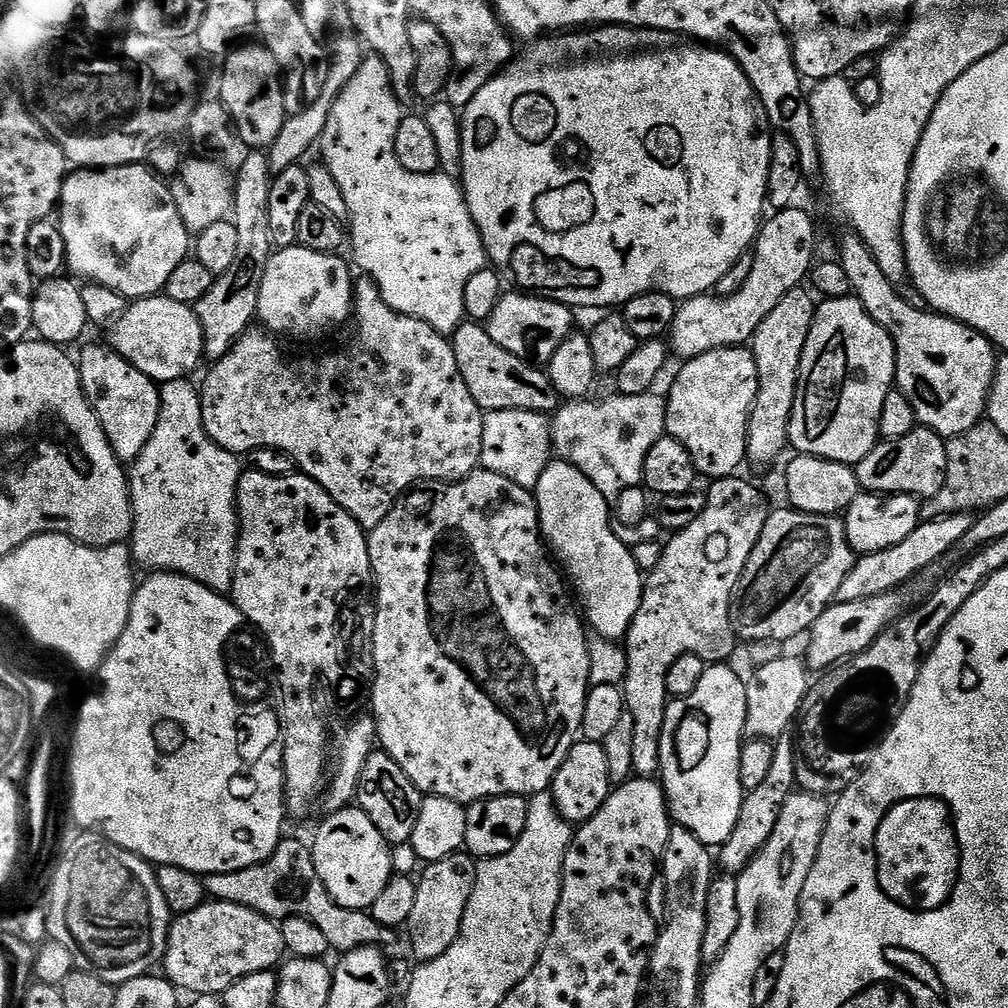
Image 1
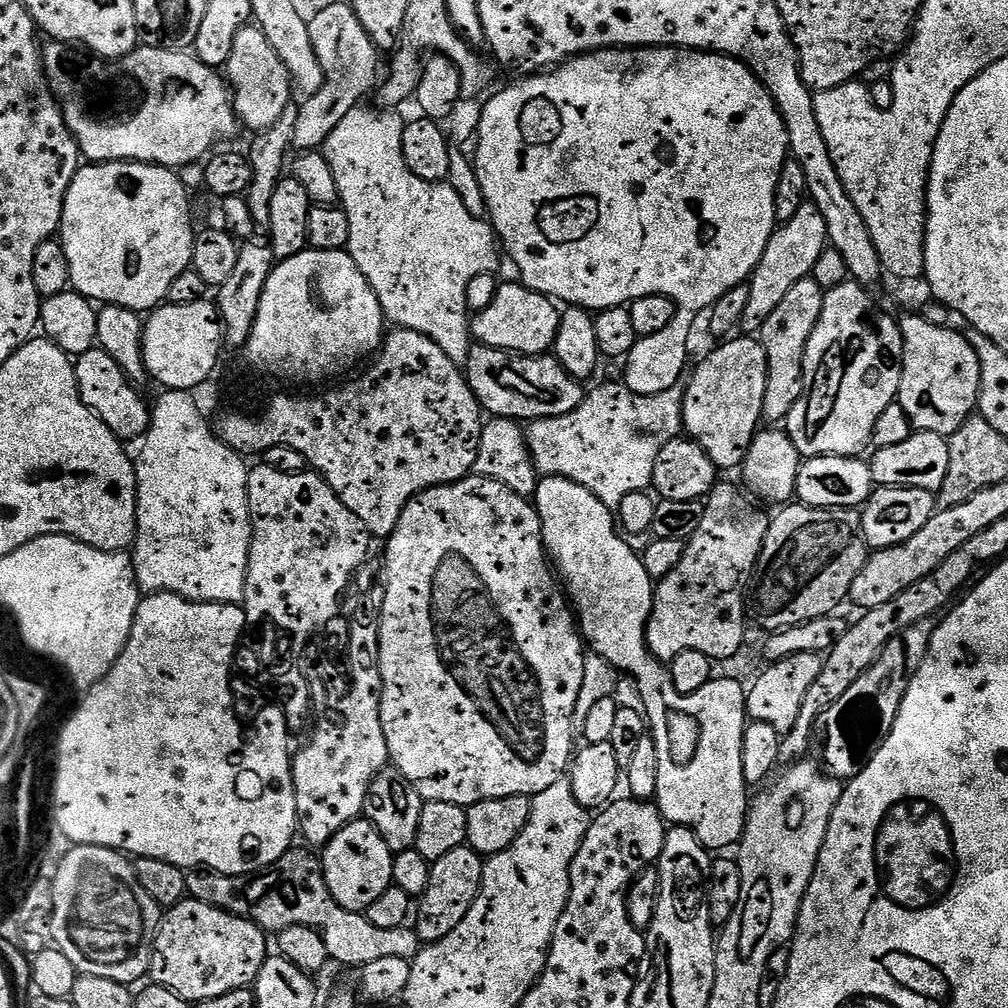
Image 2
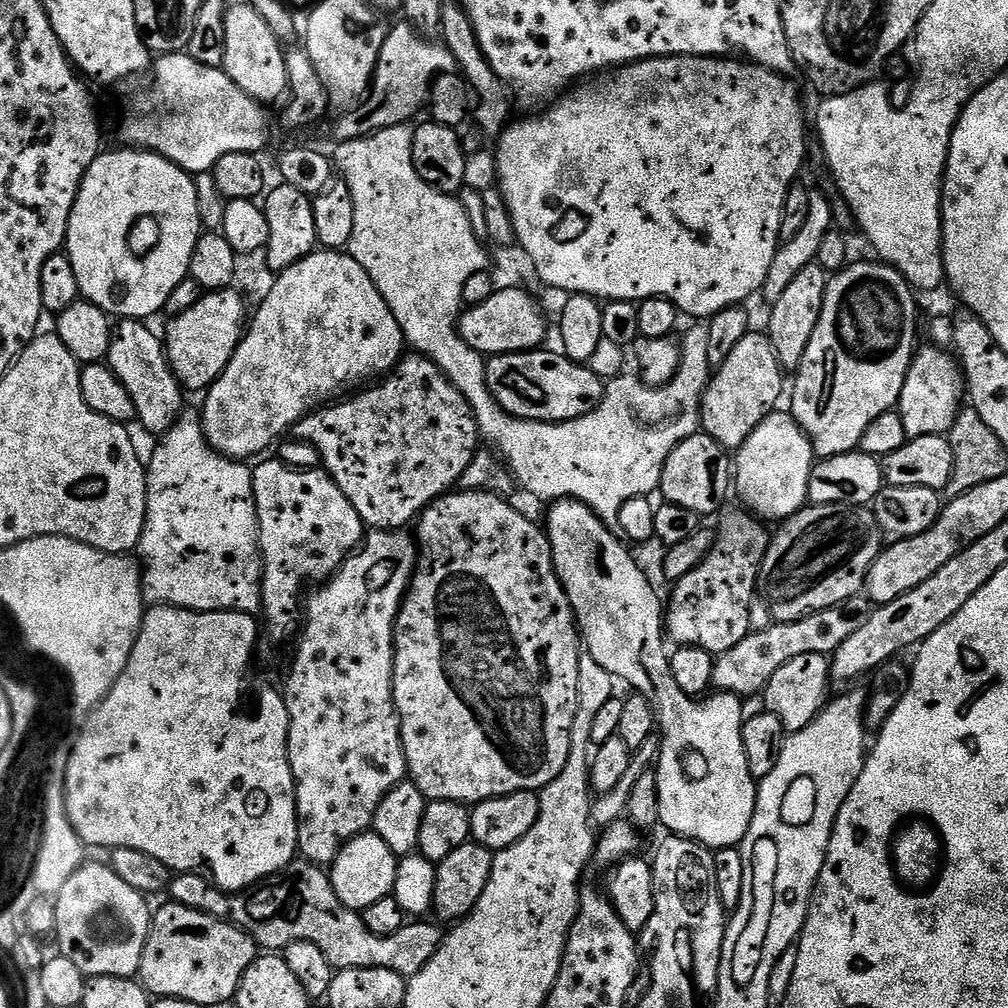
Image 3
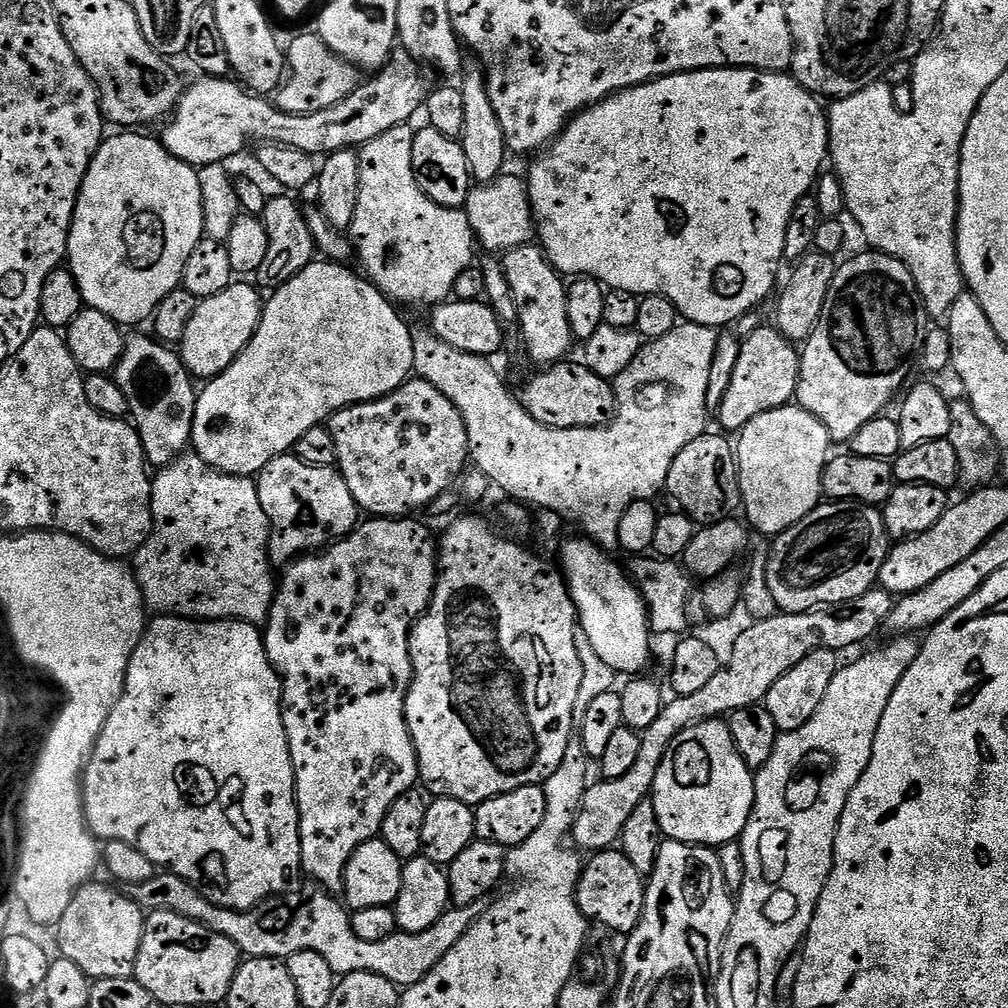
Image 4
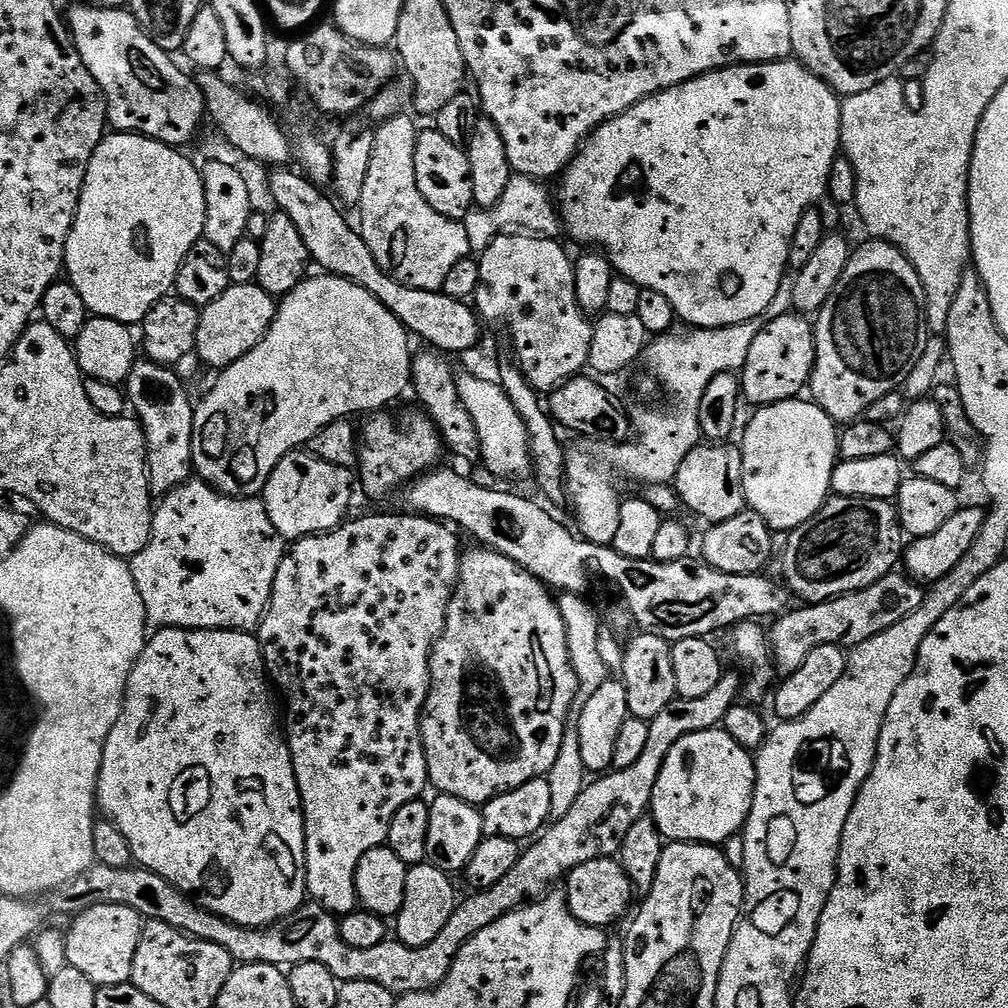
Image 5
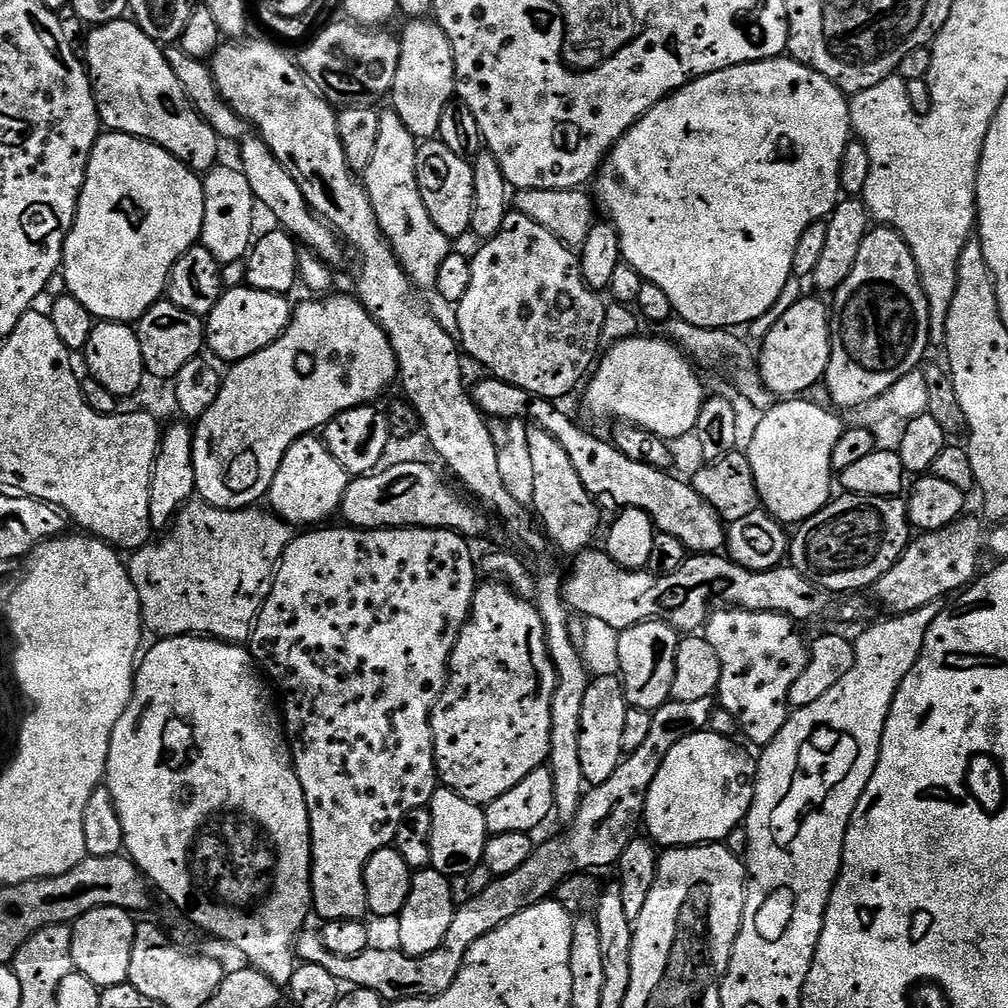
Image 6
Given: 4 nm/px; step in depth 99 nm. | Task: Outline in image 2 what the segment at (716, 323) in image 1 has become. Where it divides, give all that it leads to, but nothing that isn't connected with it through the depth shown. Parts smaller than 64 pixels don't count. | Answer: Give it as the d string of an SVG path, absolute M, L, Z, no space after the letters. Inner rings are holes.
M805 202L798 214L794 214L794 218L783 221L772 233L764 257L760 259L760 265L750 277L750 302L746 302L746 314L742 325L745 333L759 333L766 318L774 314L774 309L782 302L782 298L786 298L787 292L798 282L811 277L814 262L818 262L818 258L827 247L829 242L826 218L822 218L822 210L818 210L816 204Z

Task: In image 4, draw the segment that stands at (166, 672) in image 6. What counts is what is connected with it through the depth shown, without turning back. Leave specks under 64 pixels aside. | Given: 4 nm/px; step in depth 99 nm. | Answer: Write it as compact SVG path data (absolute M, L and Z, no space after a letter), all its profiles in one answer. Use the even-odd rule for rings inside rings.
M157 615L156 621L149 623L144 629L144 636L138 642L138 646L134 650L134 654L130 658L130 666L128 673L124 676L124 692L120 695L120 700L114 706L114 710L110 714L110 718L106 718L106 726L102 730L102 734L96 739L96 744L92 748L92 755L88 758L88 763L84 766L84 774L82 777L82 791L84 793L84 817L88 819L88 828L97 841L107 842L109 840L117 840L118 842L130 842L130 846L137 848L142 854L146 854L146 858L150 858L150 862L156 864L157 869L173 872L178 878L189 880L191 884L196 885L196 889L206 898L210 898L210 902L214 902L223 908L230 910L238 910L239 912L249 912L251 908L257 908L263 904L265 900L283 897L285 894L293 891L296 879L301 879L302 869L300 867L300 811L296 805L296 779L294 778L294 766L290 758L290 746L286 738L286 726L284 725L284 691L280 689L280 679L274 670L274 666L270 666L268 655L266 654L266 646L264 645L264 637L261 629L255 624L247 624L244 620L189 620L183 616L162 616Z

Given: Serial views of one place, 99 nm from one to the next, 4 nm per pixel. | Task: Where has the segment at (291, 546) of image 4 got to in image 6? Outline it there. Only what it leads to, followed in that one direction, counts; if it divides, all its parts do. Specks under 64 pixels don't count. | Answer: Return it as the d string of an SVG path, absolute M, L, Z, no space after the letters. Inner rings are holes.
M316 434L303 436L294 442L294 446L290 446L290 450L286 450L266 500L272 503L271 511L289 526L320 526L339 513L349 483L348 472L338 466L323 439Z

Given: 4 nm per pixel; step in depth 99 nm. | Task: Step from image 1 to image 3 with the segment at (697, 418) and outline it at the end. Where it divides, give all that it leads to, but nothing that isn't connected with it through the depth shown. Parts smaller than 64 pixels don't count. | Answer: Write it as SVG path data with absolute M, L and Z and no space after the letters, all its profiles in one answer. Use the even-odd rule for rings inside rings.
M749 331L747 336L730 350L730 358L711 373L711 379L701 395L700 428L726 450L737 450L750 438L764 417L777 407L784 388L785 373L774 354L767 335Z

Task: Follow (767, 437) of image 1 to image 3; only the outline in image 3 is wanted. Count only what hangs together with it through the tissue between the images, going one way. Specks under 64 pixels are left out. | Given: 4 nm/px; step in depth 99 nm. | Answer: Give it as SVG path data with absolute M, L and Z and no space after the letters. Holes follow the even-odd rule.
M807 264L802 270L798 270L798 274L794 274L794 282L786 286L782 298L771 301L772 313L768 316L766 335L774 346L774 354L781 369L795 370L800 367L806 346L810 346L814 326L818 326L818 318L822 314L822 302L826 298L829 279L830 273L821 264Z

